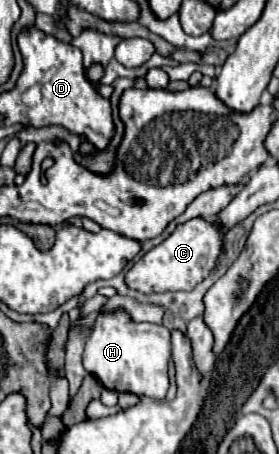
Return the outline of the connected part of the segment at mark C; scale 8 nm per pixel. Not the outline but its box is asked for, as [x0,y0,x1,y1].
[125,219,223,293]

